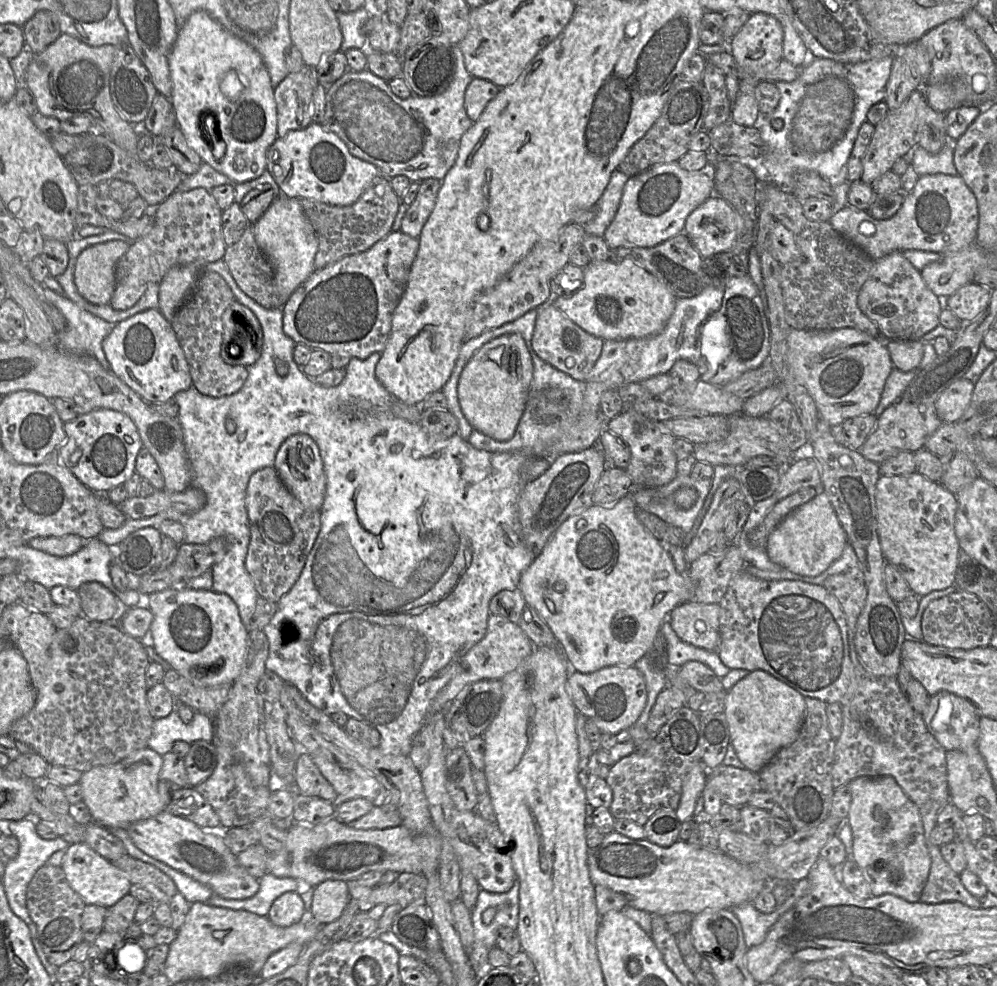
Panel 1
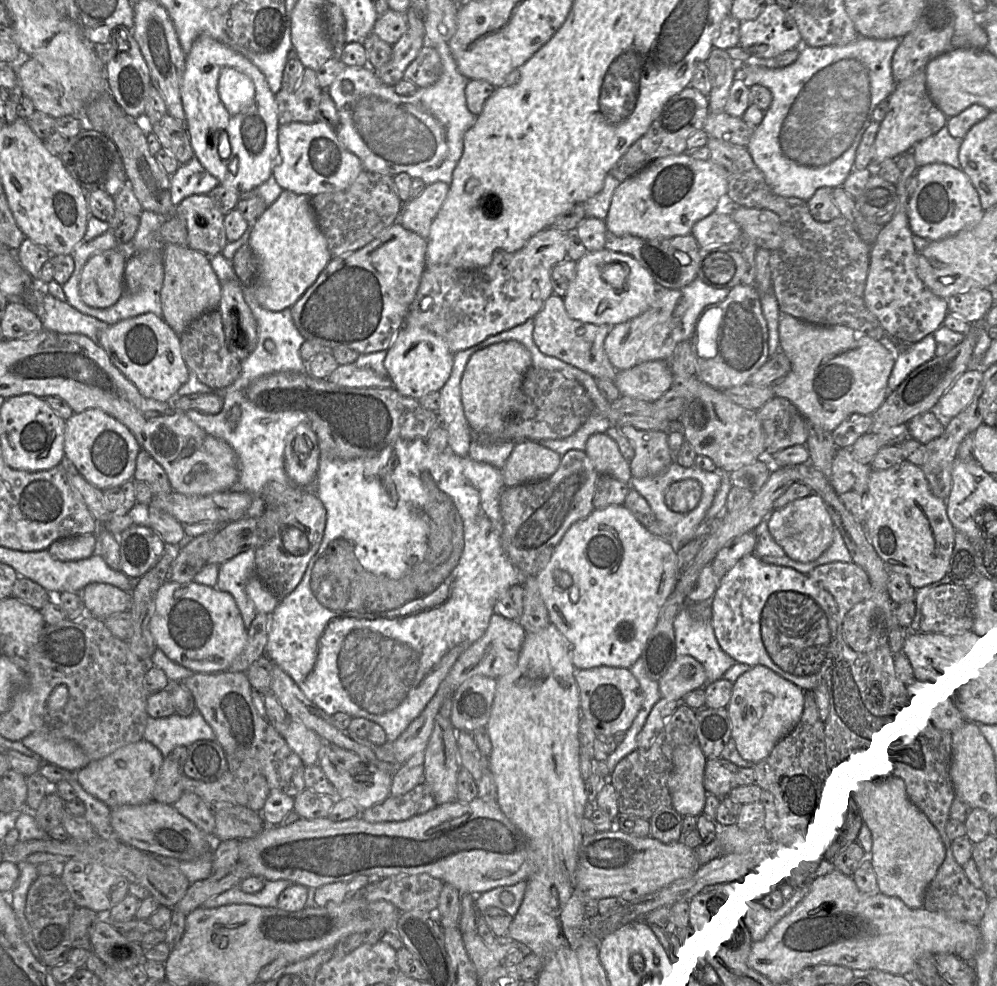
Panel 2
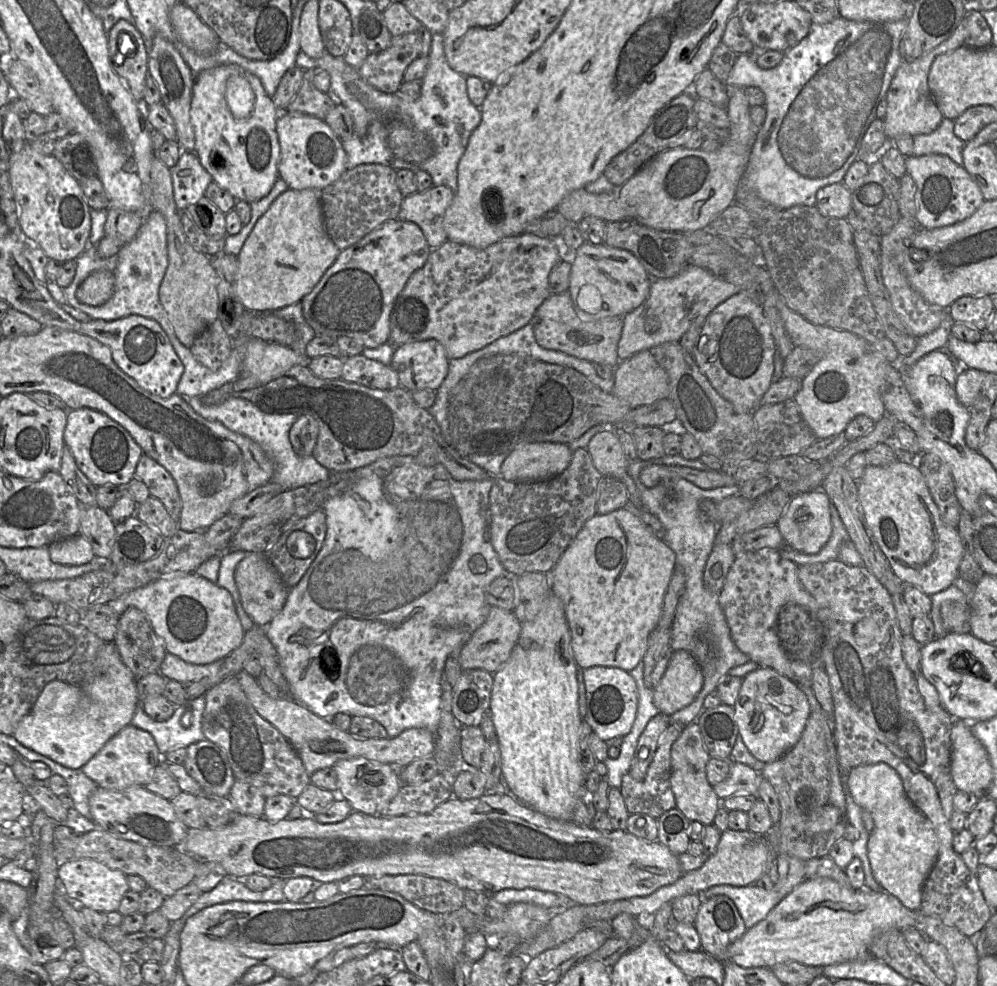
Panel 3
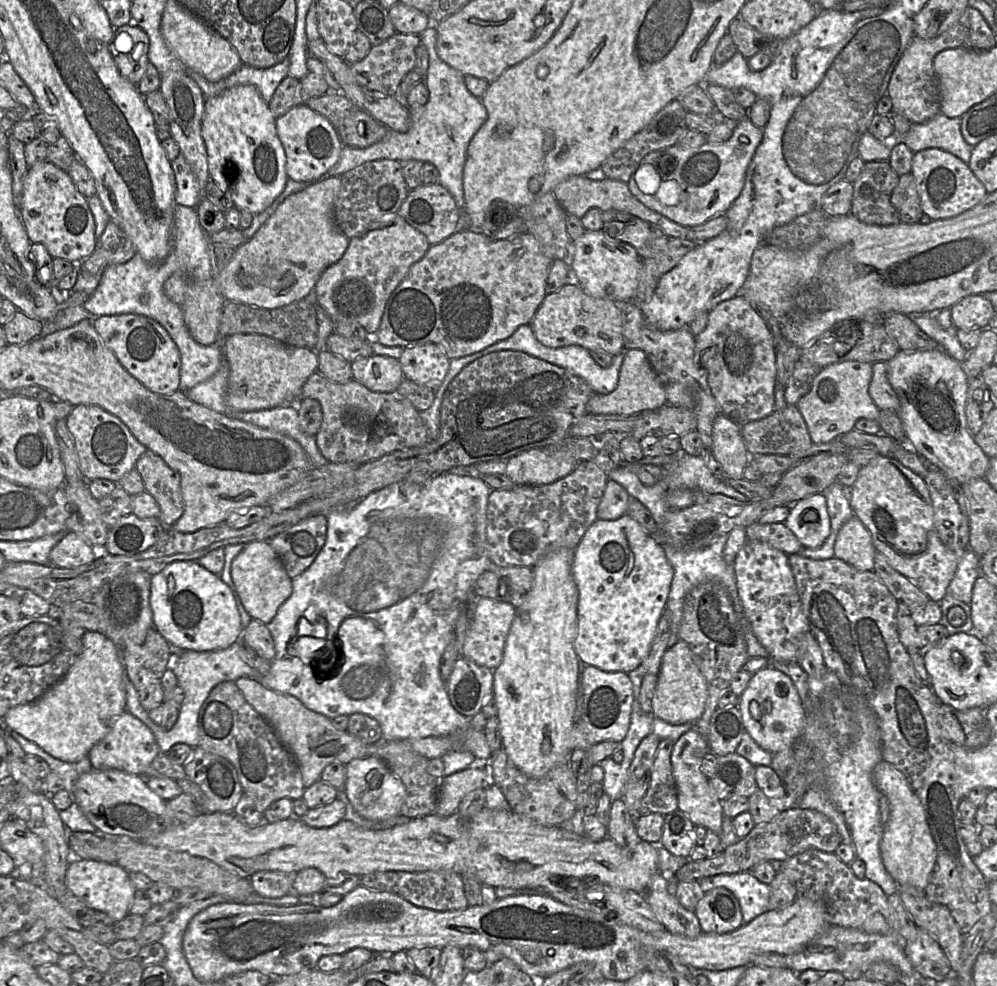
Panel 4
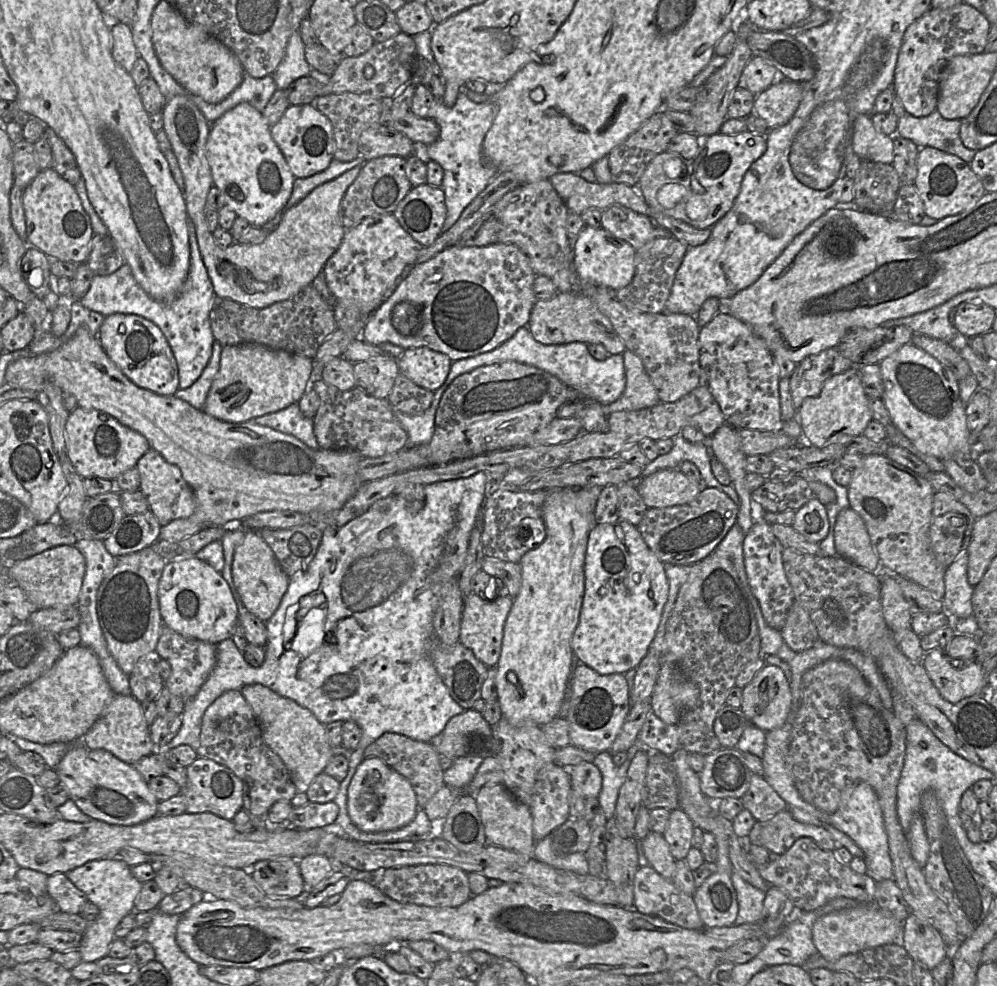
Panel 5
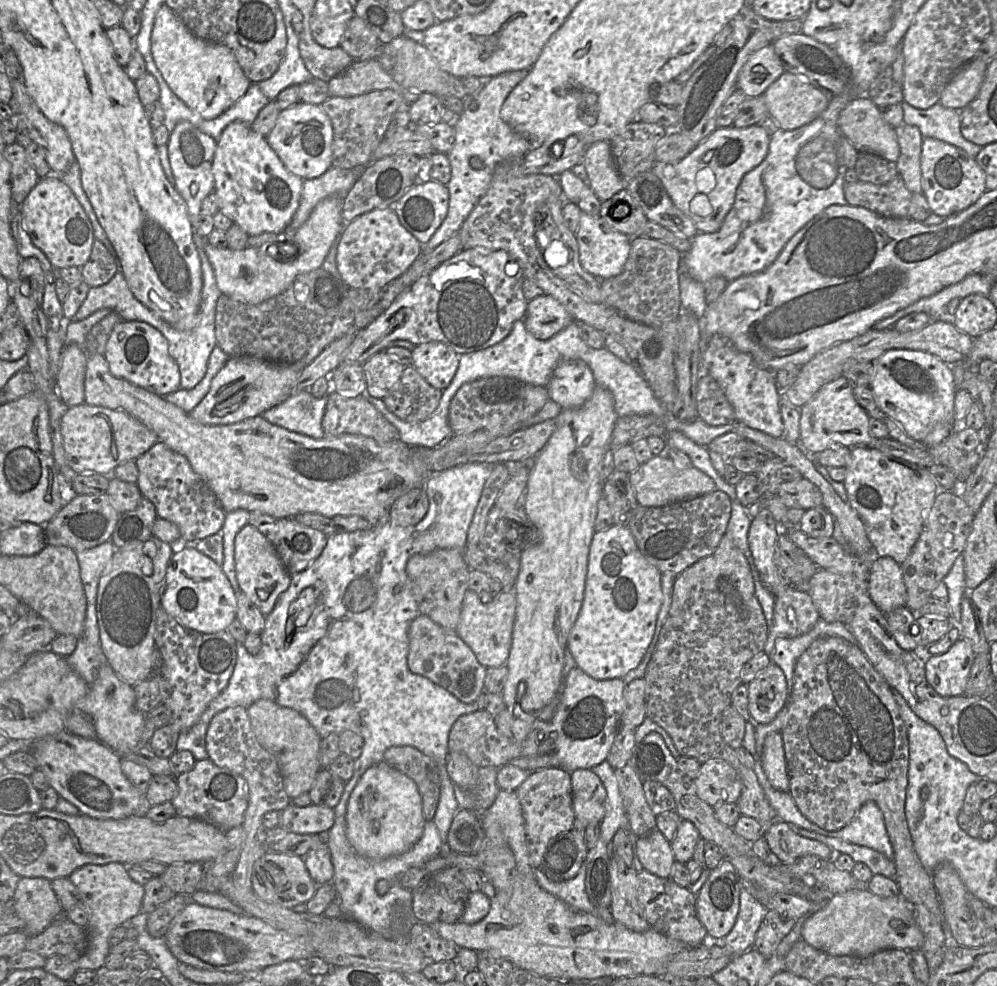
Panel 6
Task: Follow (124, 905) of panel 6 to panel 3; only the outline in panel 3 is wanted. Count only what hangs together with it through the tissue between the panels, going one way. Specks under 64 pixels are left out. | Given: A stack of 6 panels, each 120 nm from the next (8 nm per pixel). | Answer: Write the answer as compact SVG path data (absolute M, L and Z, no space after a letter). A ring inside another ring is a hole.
M73 859L58 868L58 878L69 898L80 907L87 907L100 913L117 911L122 898L130 890L127 875L117 869L93 859Z

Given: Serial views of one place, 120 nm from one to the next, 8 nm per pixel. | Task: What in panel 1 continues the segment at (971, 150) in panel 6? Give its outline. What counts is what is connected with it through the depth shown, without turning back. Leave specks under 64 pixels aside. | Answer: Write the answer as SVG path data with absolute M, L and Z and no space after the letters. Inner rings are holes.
M949 142L939 153L931 154L916 146L910 154L910 162L919 176L931 174L958 175L954 165L954 143Z

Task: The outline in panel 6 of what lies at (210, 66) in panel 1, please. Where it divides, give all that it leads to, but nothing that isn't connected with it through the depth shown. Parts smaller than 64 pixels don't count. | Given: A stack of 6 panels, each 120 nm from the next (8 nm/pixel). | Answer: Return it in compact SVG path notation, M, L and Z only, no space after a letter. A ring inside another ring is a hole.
M234 121L224 128L216 141L211 170L218 211L248 236L281 233L292 220L299 205L303 180L284 167L266 137L254 132L250 125Z

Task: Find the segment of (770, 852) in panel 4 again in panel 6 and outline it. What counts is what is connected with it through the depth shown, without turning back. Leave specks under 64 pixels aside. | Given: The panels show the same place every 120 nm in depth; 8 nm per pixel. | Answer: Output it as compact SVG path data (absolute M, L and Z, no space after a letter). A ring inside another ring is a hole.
M775 820L764 827L763 836L782 863L793 863L806 855L815 855L825 860L833 860L836 856L826 844L795 833L787 822Z

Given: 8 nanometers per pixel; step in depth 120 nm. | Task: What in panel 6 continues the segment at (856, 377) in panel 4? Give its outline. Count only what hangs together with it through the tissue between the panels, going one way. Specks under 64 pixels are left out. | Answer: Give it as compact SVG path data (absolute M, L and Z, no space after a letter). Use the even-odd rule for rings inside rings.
M843 375L823 385L814 397L800 408L800 437L798 443L817 455L829 446L840 444L850 449L868 446L874 441L869 429L870 418L853 394L853 384Z

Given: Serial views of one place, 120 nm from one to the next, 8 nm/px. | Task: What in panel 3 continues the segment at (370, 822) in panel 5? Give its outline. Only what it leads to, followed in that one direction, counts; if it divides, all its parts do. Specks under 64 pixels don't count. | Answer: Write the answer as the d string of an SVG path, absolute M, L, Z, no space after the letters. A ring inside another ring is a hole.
M366 758L340 760L333 769L337 776L337 794L346 800L353 811L369 816L379 815L398 794L402 783L398 769Z

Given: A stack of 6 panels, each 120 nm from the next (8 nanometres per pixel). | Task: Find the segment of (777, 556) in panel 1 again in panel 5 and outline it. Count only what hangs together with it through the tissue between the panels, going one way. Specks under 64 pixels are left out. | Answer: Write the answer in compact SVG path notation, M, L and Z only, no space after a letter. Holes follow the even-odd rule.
M813 498L795 512L791 525L809 542L819 544L829 533L827 508L817 498Z

